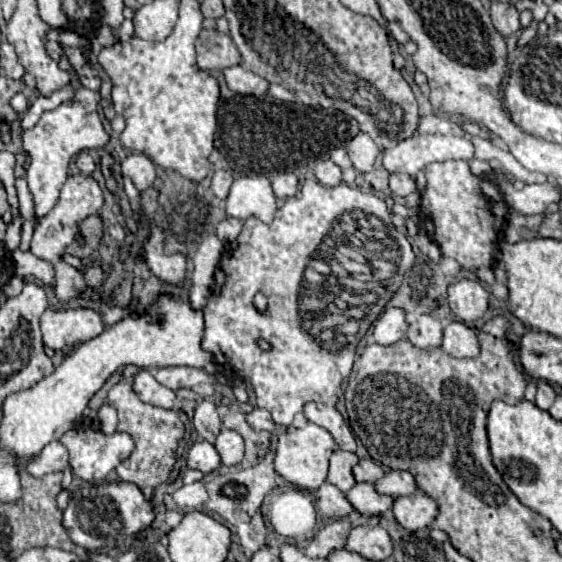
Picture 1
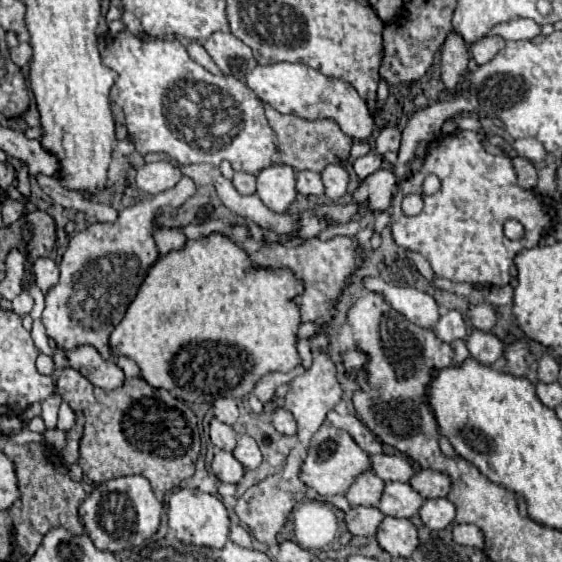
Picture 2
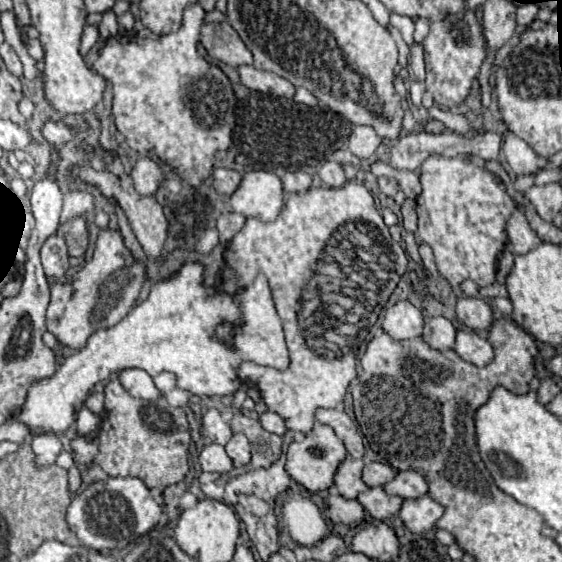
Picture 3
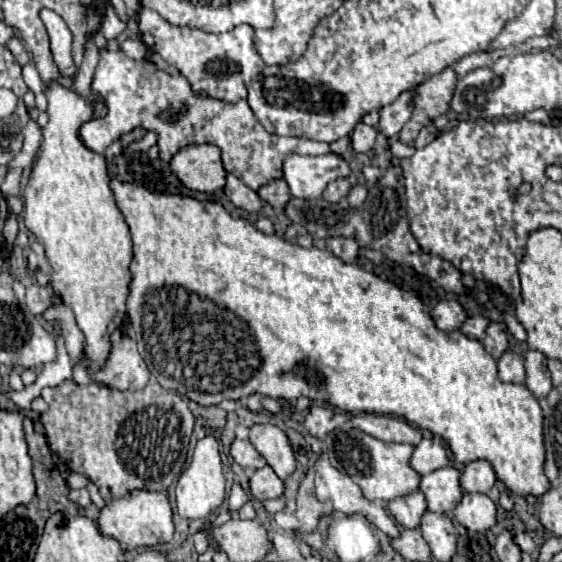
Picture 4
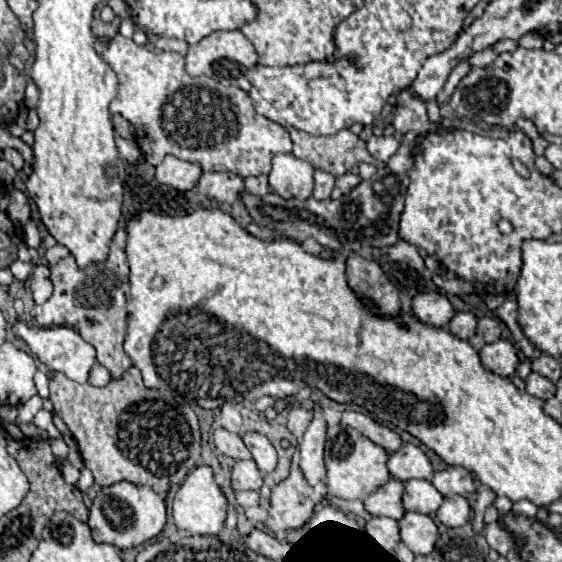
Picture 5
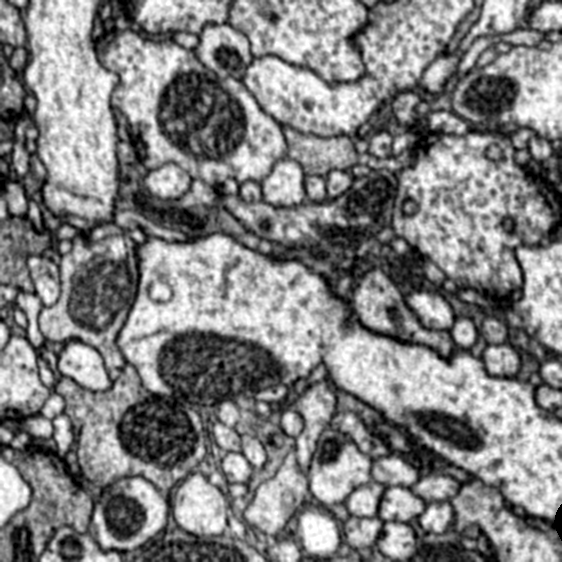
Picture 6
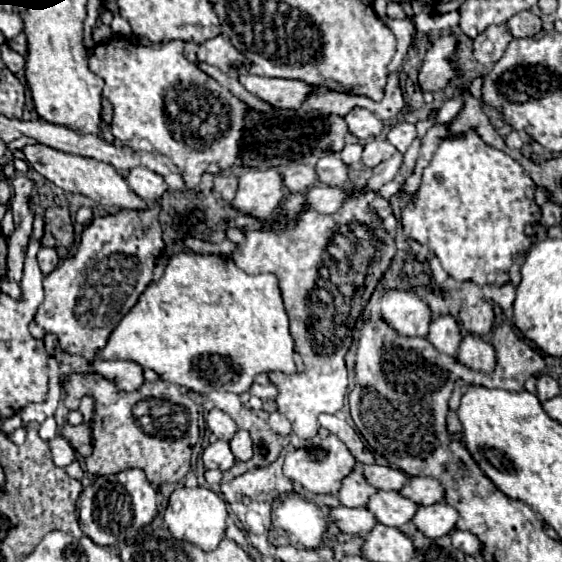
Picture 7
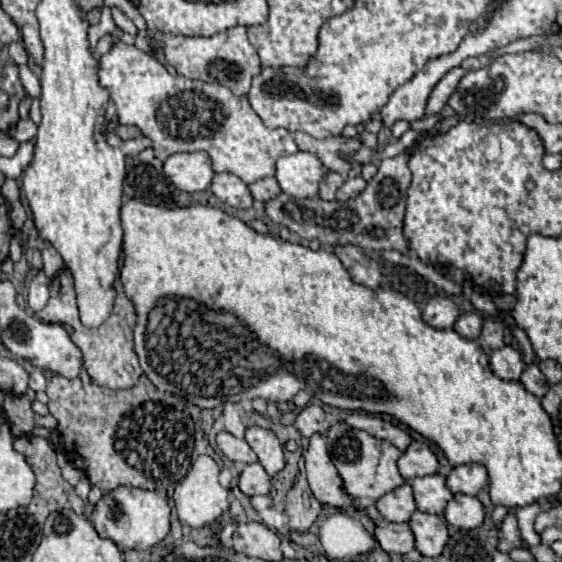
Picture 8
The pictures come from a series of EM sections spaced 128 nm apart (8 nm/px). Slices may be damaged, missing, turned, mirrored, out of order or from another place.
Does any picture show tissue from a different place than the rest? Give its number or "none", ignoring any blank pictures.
none

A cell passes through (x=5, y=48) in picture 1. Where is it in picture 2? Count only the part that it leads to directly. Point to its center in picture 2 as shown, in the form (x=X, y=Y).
(x=22, y=55)

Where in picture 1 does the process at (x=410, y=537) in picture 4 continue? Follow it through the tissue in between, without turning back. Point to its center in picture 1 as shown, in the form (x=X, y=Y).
(x=334, y=504)

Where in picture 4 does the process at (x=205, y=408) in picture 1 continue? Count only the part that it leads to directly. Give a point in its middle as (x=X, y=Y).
(x=243, y=452)

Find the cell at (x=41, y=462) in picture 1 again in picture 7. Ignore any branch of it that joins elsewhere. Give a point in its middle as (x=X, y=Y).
(x=49, y=429)

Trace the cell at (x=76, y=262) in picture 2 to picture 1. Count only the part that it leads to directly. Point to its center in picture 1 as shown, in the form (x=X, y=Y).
(x=61, y=328)

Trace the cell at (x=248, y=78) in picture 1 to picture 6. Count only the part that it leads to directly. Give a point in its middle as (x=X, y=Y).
(x=404, y=37)

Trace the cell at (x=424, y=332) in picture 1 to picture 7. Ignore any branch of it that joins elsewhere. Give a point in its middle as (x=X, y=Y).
(x=445, y=334)

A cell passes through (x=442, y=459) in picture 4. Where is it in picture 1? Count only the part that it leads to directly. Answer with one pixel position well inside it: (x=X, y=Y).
(x=369, y=472)

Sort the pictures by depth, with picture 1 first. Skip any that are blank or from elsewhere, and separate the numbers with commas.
1, 3, 7, 2, 6, 5, 8, 4

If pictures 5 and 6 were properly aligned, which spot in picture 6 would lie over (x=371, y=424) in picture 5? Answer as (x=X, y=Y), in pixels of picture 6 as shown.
(x=370, y=429)

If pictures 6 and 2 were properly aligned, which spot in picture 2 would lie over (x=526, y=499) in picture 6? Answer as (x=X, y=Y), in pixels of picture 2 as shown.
(x=530, y=496)

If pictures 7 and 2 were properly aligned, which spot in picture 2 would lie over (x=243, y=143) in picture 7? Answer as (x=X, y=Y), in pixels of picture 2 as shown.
(x=251, y=141)

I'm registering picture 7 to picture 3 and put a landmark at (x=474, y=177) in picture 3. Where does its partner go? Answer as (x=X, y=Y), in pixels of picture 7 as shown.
(x=488, y=166)

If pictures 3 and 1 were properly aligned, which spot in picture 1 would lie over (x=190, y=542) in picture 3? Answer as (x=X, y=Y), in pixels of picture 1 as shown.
(x=183, y=547)

